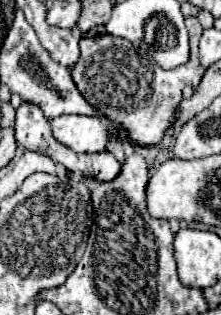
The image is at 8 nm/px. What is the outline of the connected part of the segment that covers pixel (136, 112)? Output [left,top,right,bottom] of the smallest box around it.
[71,17,205,145]

